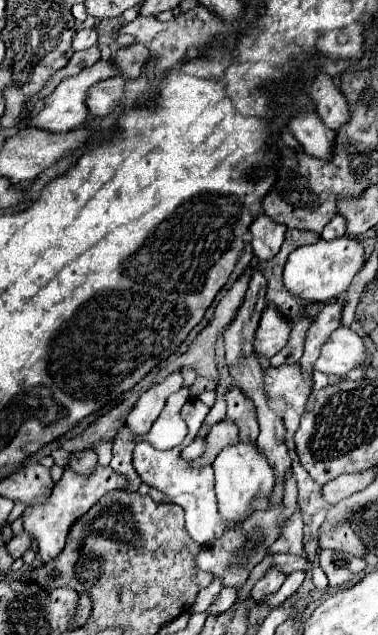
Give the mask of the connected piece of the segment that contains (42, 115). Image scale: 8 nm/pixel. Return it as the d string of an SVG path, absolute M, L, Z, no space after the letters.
M99 60L95 62L93 66L81 70L81 74L75 74L75 76L69 76L65 78L55 90L51 96L45 98L45 106L27 120L29 126L35 126L39 130L47 130L47 132L69 132L73 128L77 128L79 124L83 124L87 118L89 118L89 112L85 108L85 96L87 96L87 90L103 80L103 78L111 78L113 74L117 72L117 66L113 66L111 60Z

